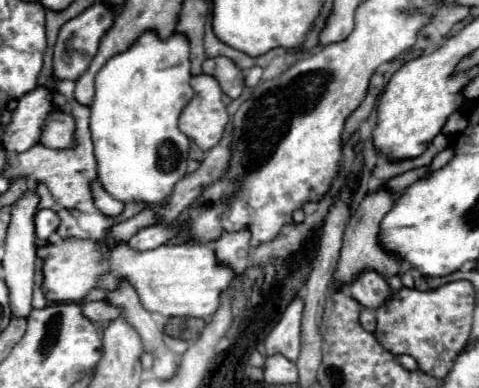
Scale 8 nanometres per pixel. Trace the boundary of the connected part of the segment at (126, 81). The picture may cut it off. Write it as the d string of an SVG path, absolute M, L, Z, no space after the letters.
M146 31L126 51L108 59L108 63L98 71L90 133L98 161L98 179L114 199L148 201L156 205L164 201L176 181L186 175L188 137L178 129L178 115L194 95L190 87L192 75L188 55L190 43L182 33L172 33L168 39L160 39L156 31Z

